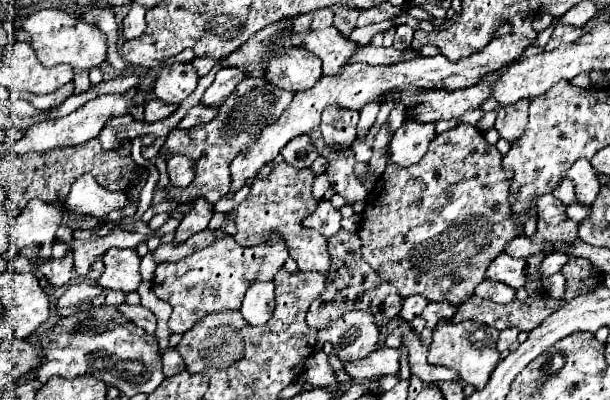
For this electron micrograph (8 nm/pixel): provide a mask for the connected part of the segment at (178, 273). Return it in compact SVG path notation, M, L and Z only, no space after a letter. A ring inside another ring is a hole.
M214 229L212 247L198 249L190 257L180 259L180 263L160 263L156 267L152 291L172 305L170 331L186 333L202 317L230 309L238 311L246 289L256 281L272 281L274 275L284 267L288 259L288 245L282 241L282 235L270 233L270 239L256 247L240 247L232 235L226 235L224 229Z

